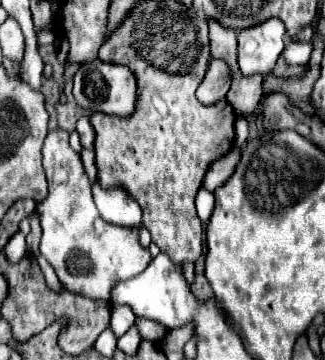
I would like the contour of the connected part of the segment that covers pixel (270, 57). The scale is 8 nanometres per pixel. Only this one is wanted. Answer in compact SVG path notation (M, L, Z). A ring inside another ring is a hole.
M270 18L238 34L238 66L242 74L270 74L284 50L286 28L282 20Z

